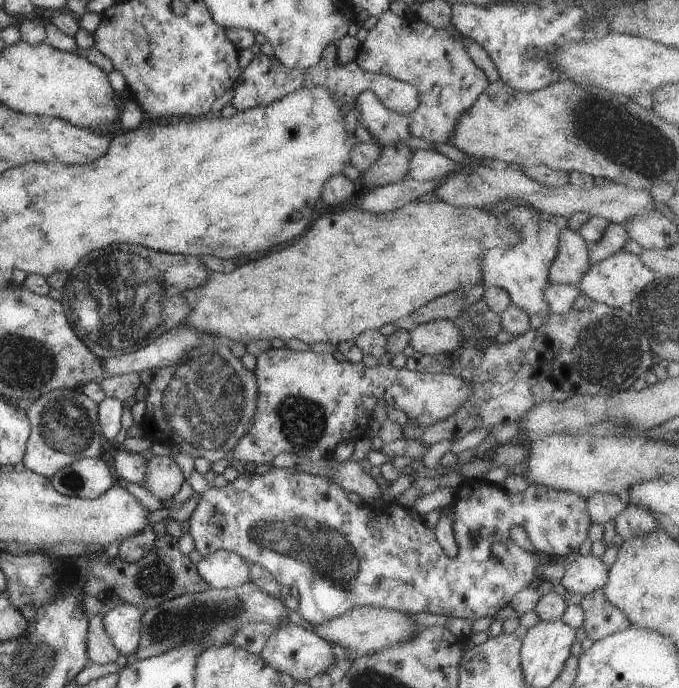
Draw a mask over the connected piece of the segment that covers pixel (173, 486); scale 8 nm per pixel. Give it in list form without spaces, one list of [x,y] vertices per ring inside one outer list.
[[[147,456],[148,468],[144,484],[140,484],[152,492],[160,500],[168,500],[180,490],[185,478],[183,472],[170,456]]]

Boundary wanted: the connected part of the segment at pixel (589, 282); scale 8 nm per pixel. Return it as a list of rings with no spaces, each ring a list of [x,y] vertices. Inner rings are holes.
[[[622,250],[591,265],[580,281],[579,289],[594,302],[614,308],[629,307],[636,296],[658,276],[659,274],[648,268],[638,255]]]

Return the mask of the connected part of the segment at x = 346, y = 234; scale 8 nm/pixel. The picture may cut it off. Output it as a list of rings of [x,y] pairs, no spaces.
[[[439,200],[435,202],[414,201],[410,204],[405,204],[402,208],[380,214],[372,214],[372,212],[360,210],[356,206],[350,206],[346,210],[340,208],[340,210],[322,214],[317,220],[314,219],[309,224],[306,232],[304,232],[304,236],[300,236],[294,244],[286,246],[284,250],[278,250],[278,252],[274,252],[270,256],[264,256],[264,258],[252,260],[248,264],[242,264],[234,272],[230,272],[230,274],[209,273],[208,280],[203,285],[186,290],[184,298],[188,300],[188,306],[192,310],[190,310],[181,326],[196,328],[198,332],[210,332],[210,334],[222,336],[222,338],[232,340],[232,342],[240,342],[240,340],[242,342],[250,342],[250,340],[260,340],[260,338],[266,338],[266,340],[276,340],[276,338],[280,338],[280,340],[294,340],[296,338],[296,340],[302,340],[302,342],[309,345],[320,344],[320,342],[338,345],[347,341],[355,341],[360,334],[368,329],[379,330],[384,324],[393,323],[403,316],[408,316],[411,312],[418,310],[418,308],[428,304],[428,302],[432,302],[432,300],[436,300],[436,298],[440,298],[440,296],[450,294],[450,292],[458,289],[469,289],[472,286],[483,284],[482,256],[484,256],[484,250],[490,250],[491,247],[512,248],[518,242],[520,242],[520,232],[516,232],[514,226],[500,224],[500,216],[496,216],[494,212],[486,211],[484,208],[479,207],[455,207]]]

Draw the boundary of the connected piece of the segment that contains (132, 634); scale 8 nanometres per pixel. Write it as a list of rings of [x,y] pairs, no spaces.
[[[118,604],[102,617],[106,634],[123,656],[133,660],[142,638],[143,610],[132,604]]]

